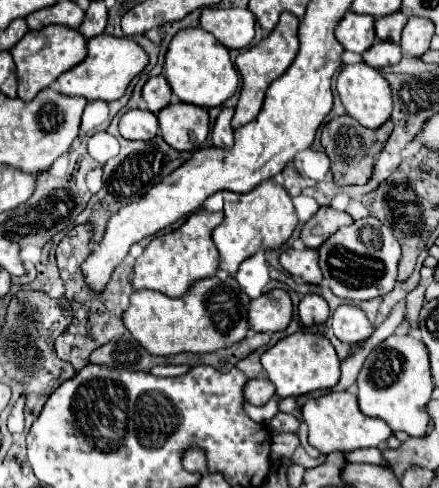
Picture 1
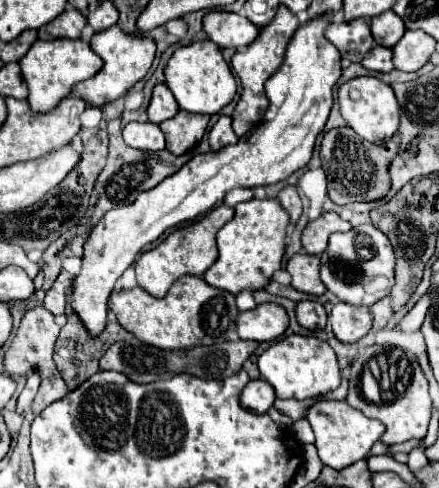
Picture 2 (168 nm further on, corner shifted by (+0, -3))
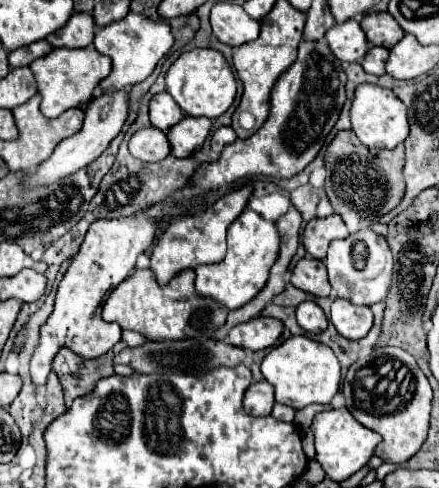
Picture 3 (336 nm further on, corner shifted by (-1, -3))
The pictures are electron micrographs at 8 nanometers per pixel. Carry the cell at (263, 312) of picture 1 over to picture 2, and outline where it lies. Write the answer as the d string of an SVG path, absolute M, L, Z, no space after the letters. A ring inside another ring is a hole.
M260 303L258 307L240 313L236 325L240 339L254 339L262 343L284 335L288 327L288 315L286 309L276 303Z

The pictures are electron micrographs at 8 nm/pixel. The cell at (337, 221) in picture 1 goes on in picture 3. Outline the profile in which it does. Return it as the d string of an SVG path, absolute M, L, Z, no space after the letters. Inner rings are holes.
M329 215L325 219L313 219L303 231L303 245L307 253L315 259L325 259L327 247L335 239L345 239L349 235L343 219L339 215Z

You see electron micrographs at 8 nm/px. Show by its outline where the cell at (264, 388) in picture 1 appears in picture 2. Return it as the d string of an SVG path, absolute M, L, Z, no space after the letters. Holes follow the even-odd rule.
M256 379L244 387L240 395L240 405L256 413L266 413L272 407L274 399L274 387L270 387L270 383L266 383L264 379Z

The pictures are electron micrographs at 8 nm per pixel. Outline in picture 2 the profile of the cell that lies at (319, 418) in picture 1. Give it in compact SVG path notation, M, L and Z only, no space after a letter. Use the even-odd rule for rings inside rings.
M318 401L308 409L308 421L316 435L316 449L324 465L332 469L344 469L354 461L366 459L372 445L382 437L384 425L374 419L366 419L354 407L348 407L346 401Z

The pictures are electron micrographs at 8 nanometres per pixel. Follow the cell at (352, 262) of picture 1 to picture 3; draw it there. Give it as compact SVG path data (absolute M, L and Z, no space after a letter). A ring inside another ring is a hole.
M361 229L349 235L347 239L333 241L329 245L325 265L329 269L329 281L337 297L343 297L355 305L373 305L385 299L391 287L391 275L393 275L391 249L385 237L373 233L371 229Z

